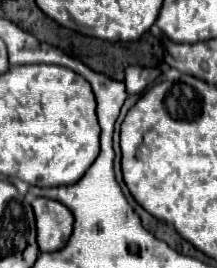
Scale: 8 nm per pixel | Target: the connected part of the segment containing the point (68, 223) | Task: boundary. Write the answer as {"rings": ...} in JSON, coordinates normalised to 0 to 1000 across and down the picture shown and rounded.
{"rings":[[[166,739],[147,754],[166,806],[166,881],[184,940],[249,940],[304,918],[341,813],[304,769],[230,739]]]}

